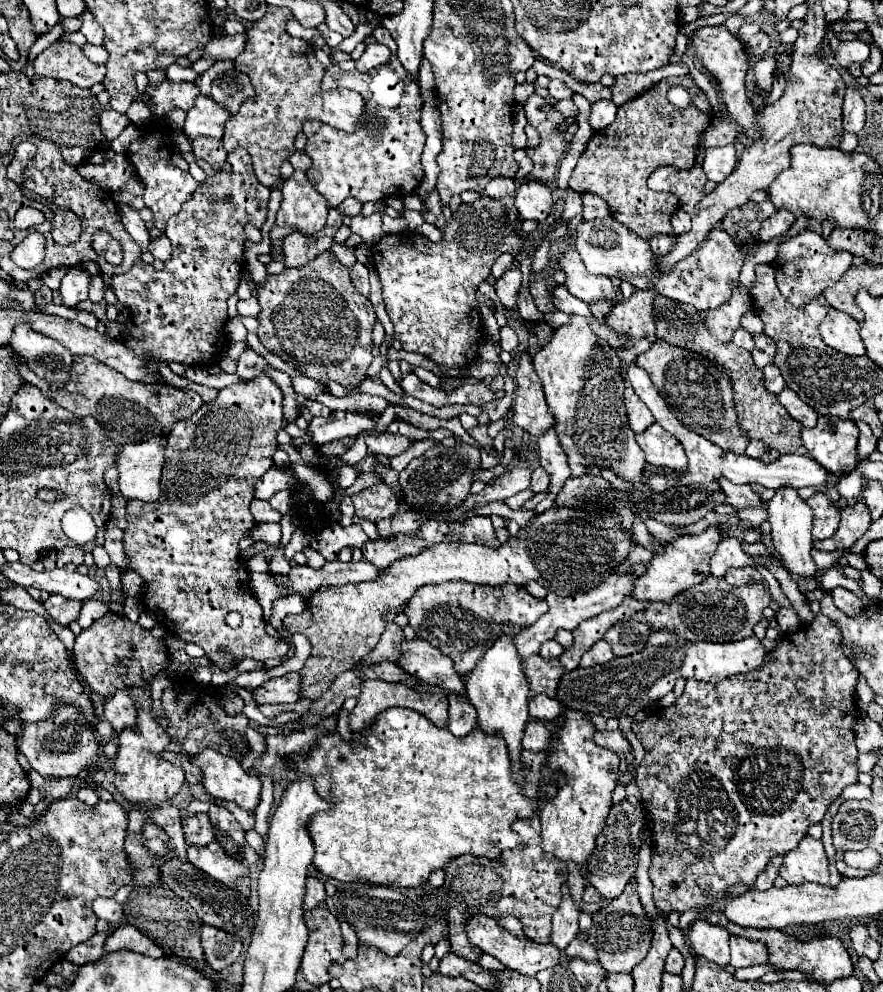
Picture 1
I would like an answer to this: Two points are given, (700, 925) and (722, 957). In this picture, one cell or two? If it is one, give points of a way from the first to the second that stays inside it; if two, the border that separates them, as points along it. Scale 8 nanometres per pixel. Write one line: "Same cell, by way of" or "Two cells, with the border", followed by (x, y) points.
Same cell, by way of (720, 957)

